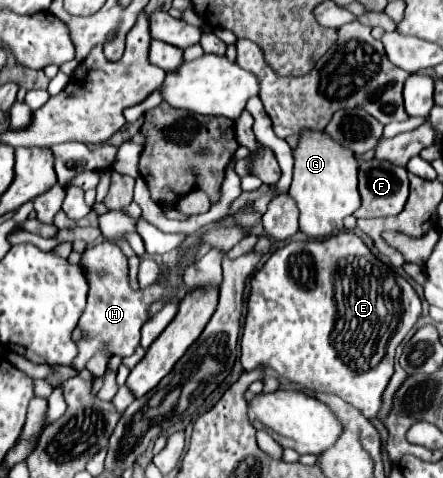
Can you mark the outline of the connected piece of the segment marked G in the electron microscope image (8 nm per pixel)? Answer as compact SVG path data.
M300 131L294 155L294 175L290 195L300 209L300 231L308 237L328 237L344 229L344 217L360 207L358 195L358 161L352 151L328 139L326 131Z

